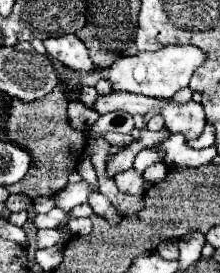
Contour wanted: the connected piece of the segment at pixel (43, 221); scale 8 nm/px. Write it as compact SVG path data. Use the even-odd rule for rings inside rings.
M54 207L50 213L36 215L34 225L36 225L36 229L42 229L42 227L58 227L66 217L68 217L68 213L64 213L58 207Z

